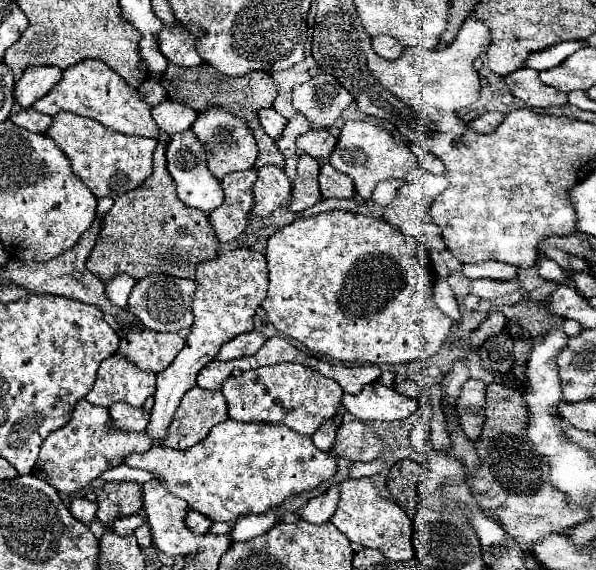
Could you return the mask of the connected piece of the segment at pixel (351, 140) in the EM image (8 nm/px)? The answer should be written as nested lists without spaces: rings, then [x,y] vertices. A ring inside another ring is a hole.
[[[348,121],[348,123],[344,123],[336,149],[330,155],[330,165],[334,169],[346,173],[354,181],[356,191],[364,199],[372,197],[372,201],[376,205],[380,205],[380,207],[388,205],[384,211],[384,219],[388,223],[392,223],[394,227],[398,227],[404,235],[414,237],[422,249],[426,249],[426,251],[444,251],[446,249],[440,229],[430,217],[430,205],[432,205],[434,197],[438,193],[442,193],[450,183],[444,175],[432,175],[432,173],[424,171],[418,165],[416,155],[408,149],[408,145],[394,139],[388,131],[374,125],[372,121]],[[396,179],[402,179],[402,181],[396,181]],[[404,181],[406,181],[406,185],[404,185]]]

